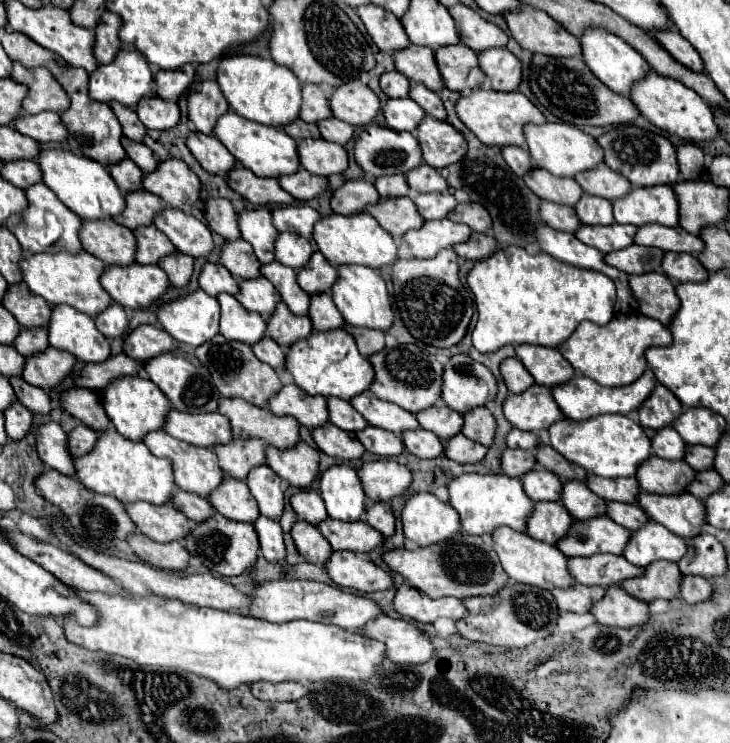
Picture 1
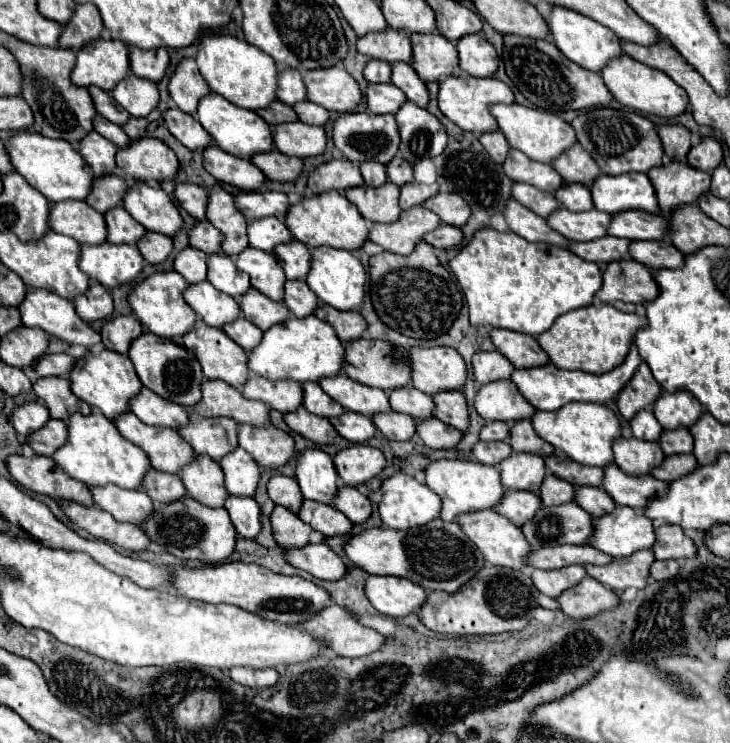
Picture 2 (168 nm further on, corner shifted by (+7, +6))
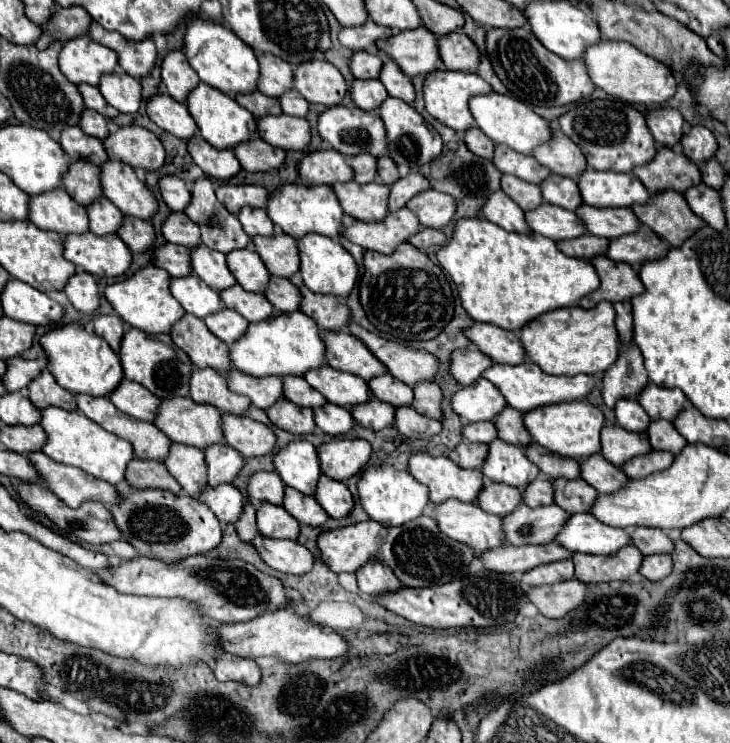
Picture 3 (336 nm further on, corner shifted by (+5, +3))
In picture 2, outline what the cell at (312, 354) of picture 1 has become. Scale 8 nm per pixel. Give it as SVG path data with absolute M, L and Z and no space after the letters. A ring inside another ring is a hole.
M307 316L307 318L289 318L285 324L277 324L273 328L269 328L263 334L261 344L249 352L249 370L253 374L259 374L267 380L295 380L295 382L319 382L323 378L333 378L341 374L345 362L345 354L343 354L343 344L341 340L337 340L337 334L333 332L333 328L329 328L329 324L323 324L323 320L317 320L315 316Z

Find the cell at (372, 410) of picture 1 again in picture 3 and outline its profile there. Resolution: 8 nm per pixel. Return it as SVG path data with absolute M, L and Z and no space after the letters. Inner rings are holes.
M323 363L323 367L317 367L315 371L307 371L307 375L303 377L329 403L335 403L345 409L351 409L357 403L365 403L371 397L369 387L361 377L351 375L347 371L335 371L327 363Z

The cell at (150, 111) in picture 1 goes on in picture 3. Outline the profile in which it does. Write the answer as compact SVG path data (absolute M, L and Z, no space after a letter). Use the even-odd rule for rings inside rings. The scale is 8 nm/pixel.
M119 67L111 75L103 75L99 81L99 91L119 113L135 113L141 105L139 79L127 75Z

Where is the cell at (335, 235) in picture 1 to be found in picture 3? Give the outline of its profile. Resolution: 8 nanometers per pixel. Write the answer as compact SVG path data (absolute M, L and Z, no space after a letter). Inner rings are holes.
M285 183L269 195L265 211L267 211L269 219L283 229L283 233L287 233L295 239L301 239L305 233L321 233L321 235L327 235L333 239L343 229L343 223L341 223L343 209L329 185L307 187L301 183Z

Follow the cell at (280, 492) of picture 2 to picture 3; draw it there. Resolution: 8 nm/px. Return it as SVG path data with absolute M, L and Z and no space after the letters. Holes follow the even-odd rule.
M257 471L247 481L247 495L249 495L251 503L255 503L255 501L265 503L267 501L273 505L281 505L283 503L283 491L285 491L285 485L277 473Z

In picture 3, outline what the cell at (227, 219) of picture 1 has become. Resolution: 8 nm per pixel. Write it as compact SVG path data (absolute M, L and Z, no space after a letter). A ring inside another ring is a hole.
M163 175L159 179L159 189L161 189L161 197L167 203L167 207L171 211L183 211L191 199L191 191L185 185L185 181L173 177L173 175Z

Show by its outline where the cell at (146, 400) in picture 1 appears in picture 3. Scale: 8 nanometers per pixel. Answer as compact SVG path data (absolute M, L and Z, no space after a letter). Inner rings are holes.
M67 323L47 331L39 339L39 345L43 347L47 355L51 375L57 379L57 383L61 383L63 389L71 393L105 397L123 379L123 369L121 369L117 353L113 353L113 349L97 335L89 335L79 323Z

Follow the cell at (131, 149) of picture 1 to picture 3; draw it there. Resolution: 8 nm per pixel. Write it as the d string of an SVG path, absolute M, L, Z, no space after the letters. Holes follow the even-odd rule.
M83 109L83 115L79 119L79 129L85 135L91 135L91 137L97 137L97 139L105 139L109 135L105 117L99 115L97 111L91 111L91 109Z

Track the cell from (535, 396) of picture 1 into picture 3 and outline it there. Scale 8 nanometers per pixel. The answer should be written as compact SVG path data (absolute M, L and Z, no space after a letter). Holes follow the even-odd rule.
M477 379L475 383L461 387L453 397L451 397L451 407L453 411L463 419L463 421L493 421L499 411L505 409L505 399L495 389L487 379Z

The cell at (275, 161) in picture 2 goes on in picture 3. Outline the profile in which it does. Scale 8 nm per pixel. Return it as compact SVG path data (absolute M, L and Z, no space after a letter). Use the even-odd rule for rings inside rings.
M251 139L251 143L239 143L235 147L235 157L241 163L241 169L255 173L255 171L271 171L283 165L285 151L271 147L263 139Z

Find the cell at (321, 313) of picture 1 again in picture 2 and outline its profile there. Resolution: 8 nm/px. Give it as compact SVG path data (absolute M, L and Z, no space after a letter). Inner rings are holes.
M287 280L285 282L285 304L297 318L305 318L313 314L313 308L317 308L319 300L315 292L305 284L305 280Z

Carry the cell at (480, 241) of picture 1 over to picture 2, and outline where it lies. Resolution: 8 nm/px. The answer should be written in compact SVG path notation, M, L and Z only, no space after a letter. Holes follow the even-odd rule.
M445 224L445 226L439 226L437 230L425 234L425 242L435 248L453 248L463 242L463 232L461 232L461 228Z

